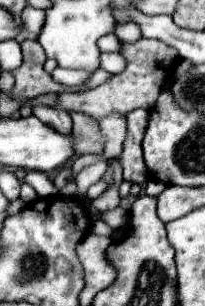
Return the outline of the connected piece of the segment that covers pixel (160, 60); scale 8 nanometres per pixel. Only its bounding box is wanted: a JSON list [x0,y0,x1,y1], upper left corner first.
[55,37,179,119]

